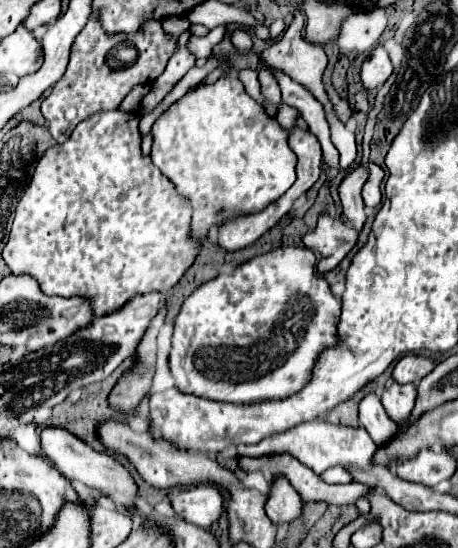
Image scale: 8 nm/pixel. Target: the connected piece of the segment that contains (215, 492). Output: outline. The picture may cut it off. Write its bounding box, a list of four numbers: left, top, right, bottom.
[171,486,225,528]

